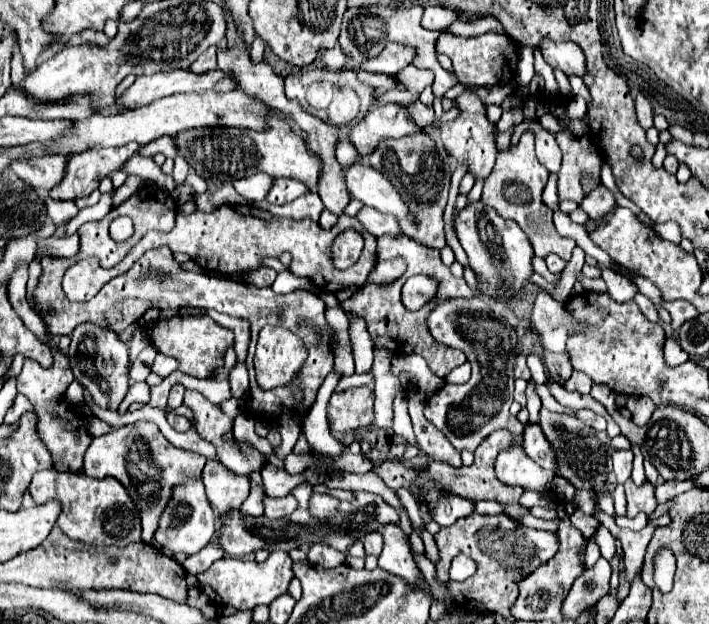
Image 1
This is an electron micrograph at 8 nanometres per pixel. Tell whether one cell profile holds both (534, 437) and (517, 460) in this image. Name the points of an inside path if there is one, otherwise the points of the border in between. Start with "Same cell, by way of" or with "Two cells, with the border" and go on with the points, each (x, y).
Two cells, with the border (522, 448), (531, 459), (534, 459), (534, 462), (537, 462), (543, 469), (552, 471), (556, 476)

